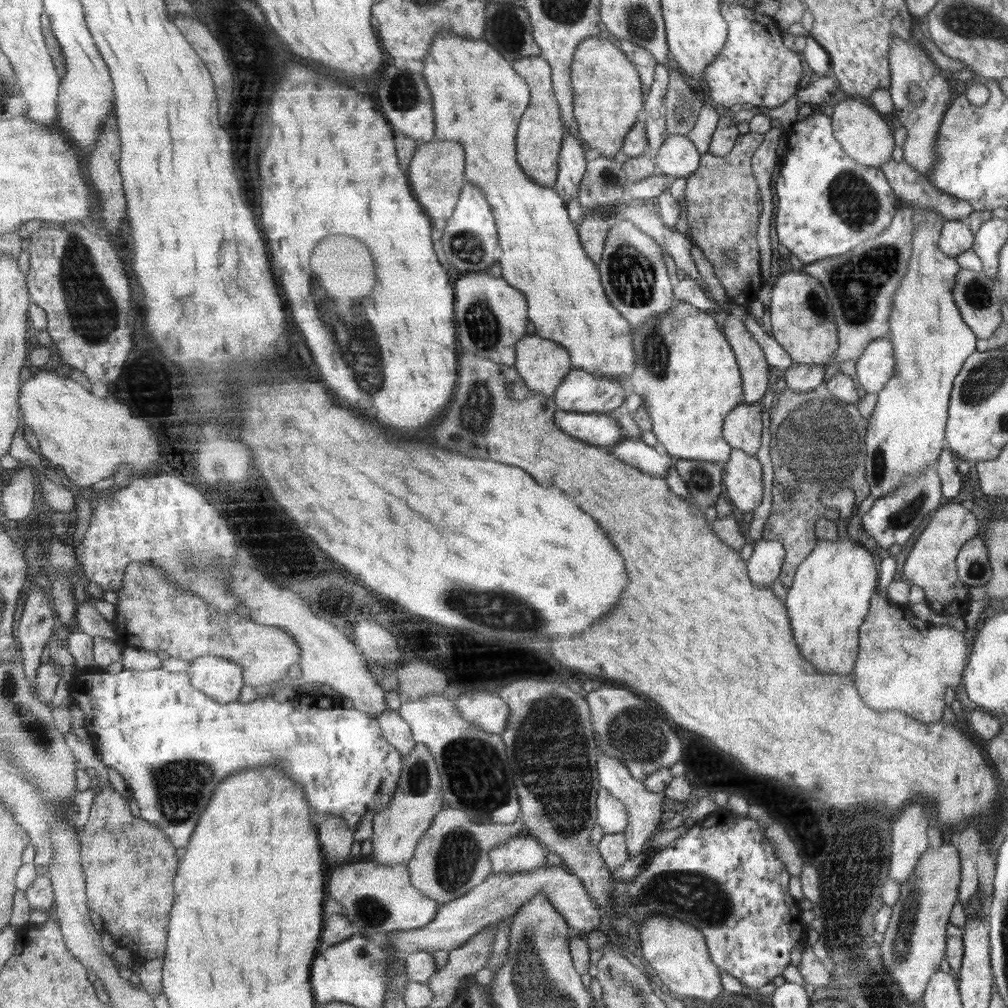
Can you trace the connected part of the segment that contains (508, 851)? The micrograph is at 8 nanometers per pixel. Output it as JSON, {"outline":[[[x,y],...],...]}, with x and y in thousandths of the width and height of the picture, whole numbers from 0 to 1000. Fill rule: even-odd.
{"outline":[[[522,828],[509,831],[486,846],[490,866],[511,866],[533,863],[543,855],[543,841],[535,833]]]}

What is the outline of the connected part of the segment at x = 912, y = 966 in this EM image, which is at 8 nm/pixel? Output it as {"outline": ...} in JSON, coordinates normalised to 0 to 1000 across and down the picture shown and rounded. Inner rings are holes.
{"outline":[[[934,835],[930,843],[919,841],[904,869],[893,879],[892,891],[884,899],[872,944],[876,962],[888,972],[894,988],[903,997],[914,996],[917,980],[938,950],[938,926],[943,901],[949,894],[951,851],[946,835]]]}

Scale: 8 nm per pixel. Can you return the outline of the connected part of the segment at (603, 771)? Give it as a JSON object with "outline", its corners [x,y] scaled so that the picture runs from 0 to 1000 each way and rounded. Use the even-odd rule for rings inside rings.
{"outline":[[[591,740],[593,746],[593,769],[595,778],[606,785],[616,796],[623,800],[623,809],[625,810],[625,818],[618,826],[622,835],[623,847],[625,851],[633,850],[640,839],[640,835],[648,827],[648,823],[656,817],[656,808],[658,808],[658,798],[662,798],[662,790],[658,787],[650,787],[642,784],[639,775],[631,773],[623,760],[616,756],[616,753],[605,751],[597,743],[597,740]]]}

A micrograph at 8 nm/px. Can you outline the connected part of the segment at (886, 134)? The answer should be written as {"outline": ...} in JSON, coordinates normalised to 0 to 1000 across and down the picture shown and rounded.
{"outline":[[[840,96],[819,107],[823,116],[826,137],[838,155],[845,157],[850,163],[873,169],[873,165],[884,158],[886,136],[873,113],[858,99]]]}

